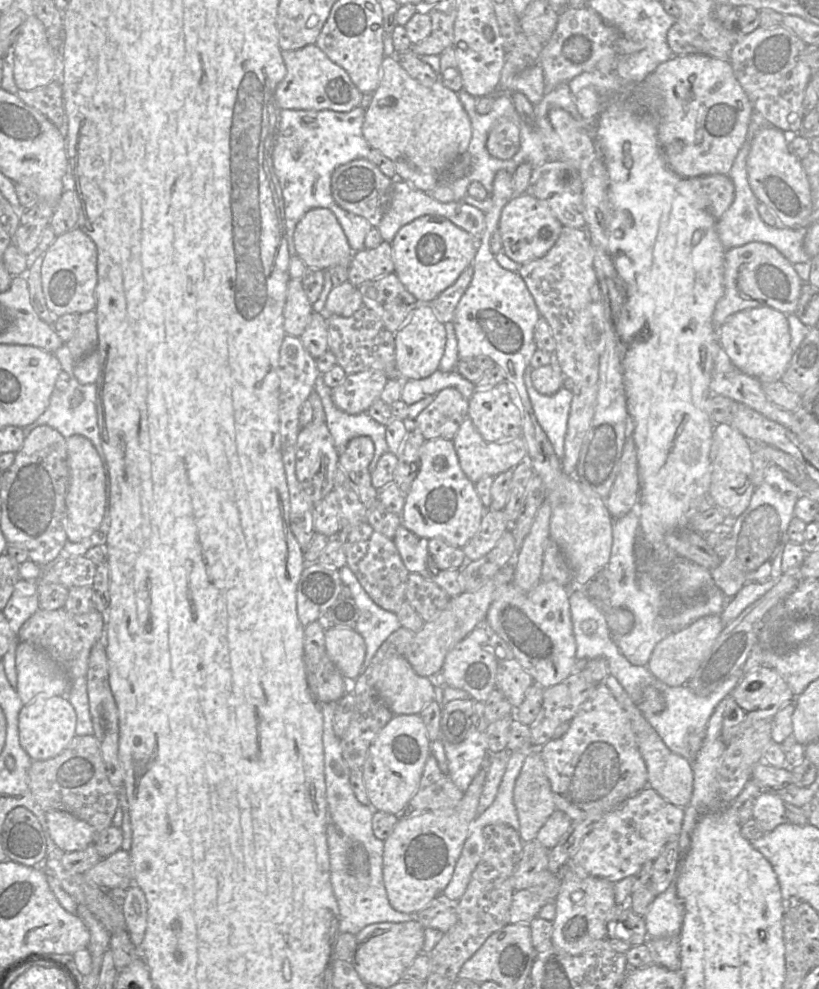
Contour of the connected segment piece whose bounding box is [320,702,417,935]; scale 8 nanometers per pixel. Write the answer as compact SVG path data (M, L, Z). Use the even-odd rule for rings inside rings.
M337 702L321 703L323 714L323 752L328 825L326 829L330 863L330 881L339 907L339 930L356 935L364 927L379 922L405 922L417 920L417 913L403 913L389 903L383 881L384 842L375 837L372 817L375 811L369 805L362 805L355 797L350 785L351 769L342 756L340 739L333 730L333 716ZM361 844L365 848L369 871L366 876L355 876L350 870L351 849Z

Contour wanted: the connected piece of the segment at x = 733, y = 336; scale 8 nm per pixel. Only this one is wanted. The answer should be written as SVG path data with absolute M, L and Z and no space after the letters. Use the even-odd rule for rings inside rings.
M767 306L752 307L729 316L717 329L717 337L720 347L726 352L732 364L743 373L759 381L780 380L794 353L790 347L790 333L786 315Z

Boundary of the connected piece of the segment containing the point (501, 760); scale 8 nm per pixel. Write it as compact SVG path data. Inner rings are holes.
M508 748L491 754L490 765L488 761L488 771L479 798L478 814L483 813L495 800L511 754L512 751Z

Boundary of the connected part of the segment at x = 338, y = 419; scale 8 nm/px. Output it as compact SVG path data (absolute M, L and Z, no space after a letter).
M321 375L316 379L314 391L319 395L325 412L325 423L333 437L338 454L342 454L347 444L359 436L372 439L375 446L374 458L369 466L372 472L379 458L389 452L386 442L386 426L377 423L366 412L356 415L338 409L331 398L331 389L323 382Z

